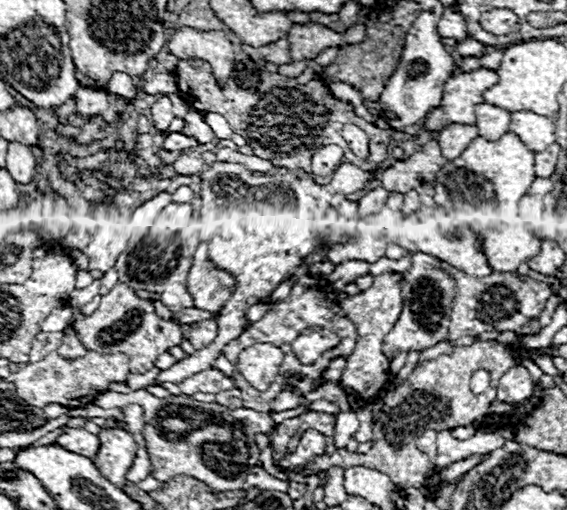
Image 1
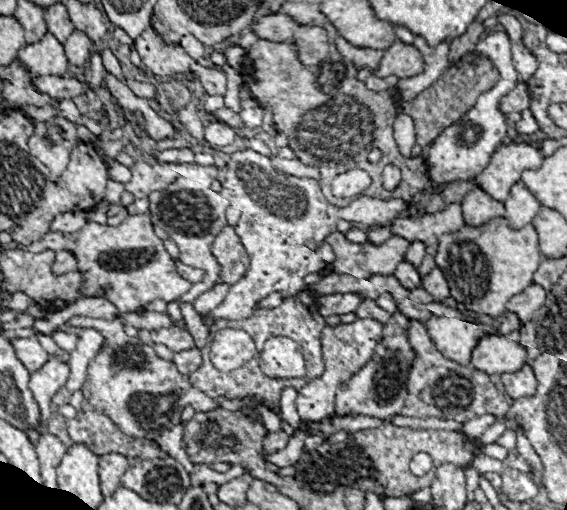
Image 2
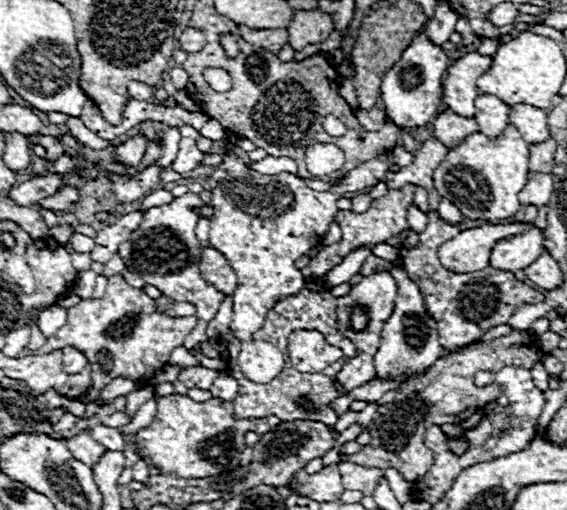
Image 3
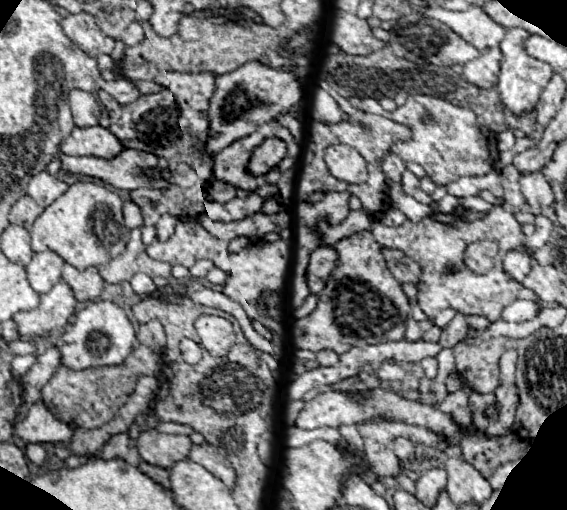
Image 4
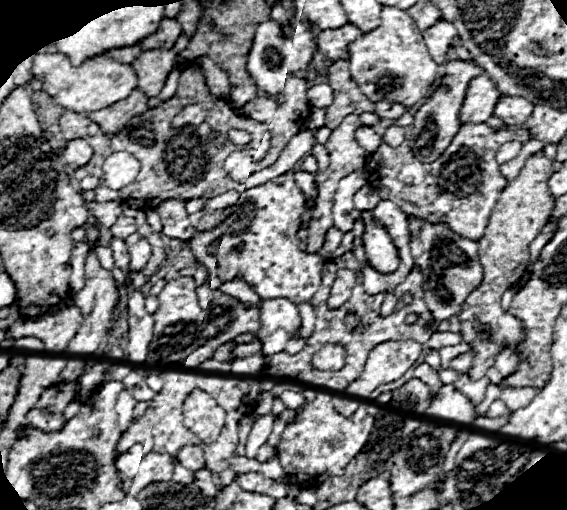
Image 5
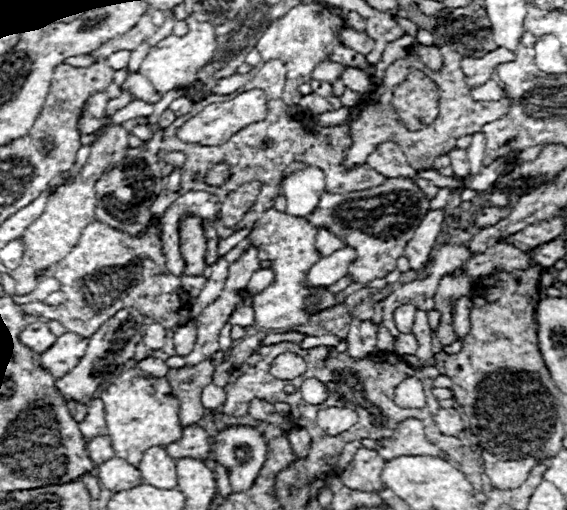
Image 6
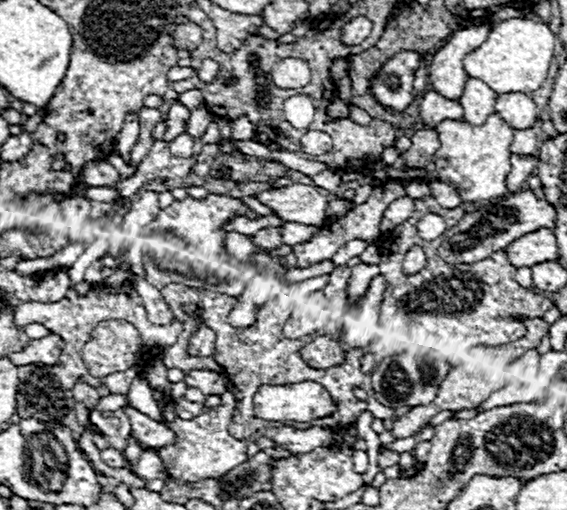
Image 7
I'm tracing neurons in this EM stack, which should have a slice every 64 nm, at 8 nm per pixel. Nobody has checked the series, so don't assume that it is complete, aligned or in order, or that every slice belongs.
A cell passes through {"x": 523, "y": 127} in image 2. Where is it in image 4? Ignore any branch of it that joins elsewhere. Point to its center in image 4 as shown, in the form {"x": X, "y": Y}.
{"x": 23, "y": 363}

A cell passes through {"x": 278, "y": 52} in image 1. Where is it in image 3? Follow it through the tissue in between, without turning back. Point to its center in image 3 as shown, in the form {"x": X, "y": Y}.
{"x": 274, "y": 40}

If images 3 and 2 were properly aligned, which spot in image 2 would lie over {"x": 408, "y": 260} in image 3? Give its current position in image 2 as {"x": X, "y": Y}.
{"x": 405, "y": 320}

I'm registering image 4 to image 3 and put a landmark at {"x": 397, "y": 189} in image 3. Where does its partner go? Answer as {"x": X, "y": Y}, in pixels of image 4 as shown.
{"x": 166, "y": 260}

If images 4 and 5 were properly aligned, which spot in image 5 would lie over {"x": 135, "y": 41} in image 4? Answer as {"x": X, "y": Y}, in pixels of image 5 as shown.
{"x": 555, "y": 182}

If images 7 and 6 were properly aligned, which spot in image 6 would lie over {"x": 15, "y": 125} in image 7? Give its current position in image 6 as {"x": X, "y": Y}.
{"x": 565, "y": 273}

